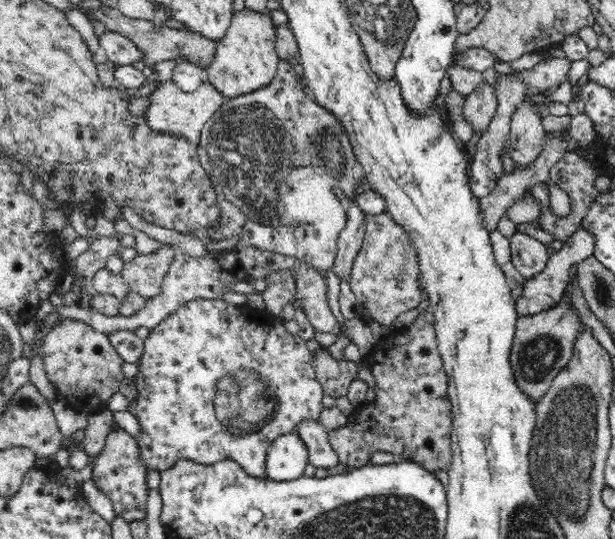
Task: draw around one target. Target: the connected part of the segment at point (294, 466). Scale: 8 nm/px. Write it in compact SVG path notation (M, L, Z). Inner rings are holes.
M297 432L285 433L277 437L265 456L266 478L285 482L302 477L308 464L308 452L305 443Z

